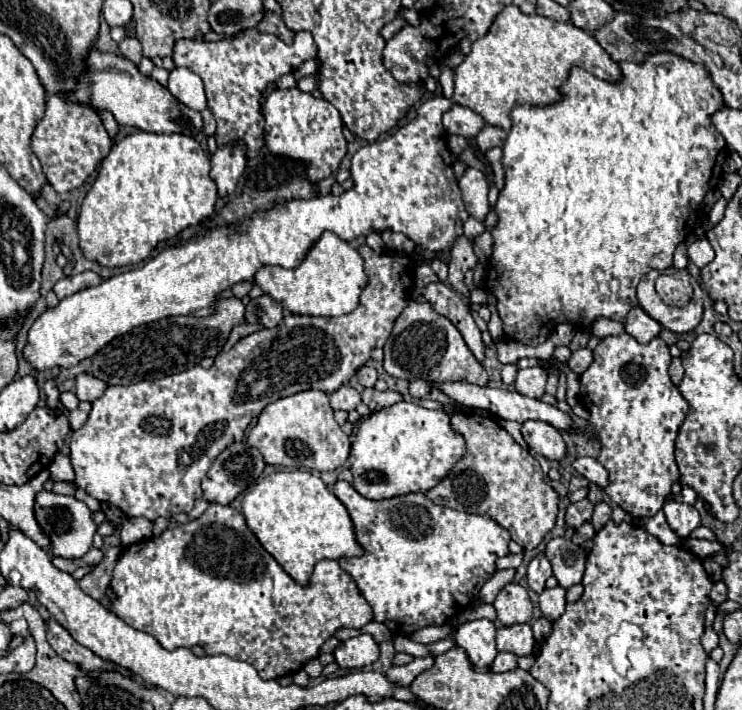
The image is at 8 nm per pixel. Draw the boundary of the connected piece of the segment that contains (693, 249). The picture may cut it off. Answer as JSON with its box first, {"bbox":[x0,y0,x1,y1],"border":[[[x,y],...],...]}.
{"bbox":[687,239,715,269],"border":[[[707,239],[695,241],[695,243],[689,247],[687,255],[689,255],[689,259],[691,259],[699,269],[705,267],[705,265],[709,265],[709,263],[715,259],[715,251],[713,251],[713,247],[709,245]]]}

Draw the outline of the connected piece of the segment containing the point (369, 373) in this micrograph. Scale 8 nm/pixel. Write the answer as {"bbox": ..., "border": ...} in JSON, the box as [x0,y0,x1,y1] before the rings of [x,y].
{"bbox":[357,365,377,387],"border":[[[365,365],[365,367],[361,367],[359,371],[357,371],[357,379],[359,379],[359,383],[363,385],[363,387],[373,387],[375,385],[375,381],[377,381],[377,369],[375,367],[371,367],[371,365]]]}

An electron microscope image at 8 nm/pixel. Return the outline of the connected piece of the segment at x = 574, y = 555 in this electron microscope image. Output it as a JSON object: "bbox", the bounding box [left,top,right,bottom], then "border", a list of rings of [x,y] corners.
{"bbox":[545,537,585,589],"border":[[[555,537],[545,547],[545,557],[553,567],[553,575],[557,577],[559,585],[569,589],[575,583],[581,583],[585,571],[585,551],[575,545],[571,539]]]}

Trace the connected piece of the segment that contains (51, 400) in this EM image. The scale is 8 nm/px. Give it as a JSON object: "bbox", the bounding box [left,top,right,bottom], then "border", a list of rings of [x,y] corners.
{"bbox":[45,379,59,409],"border":[[[47,379],[45,383],[45,393],[47,393],[47,407],[55,409],[59,405],[59,391],[57,391],[57,385],[55,385],[55,379]]]}

